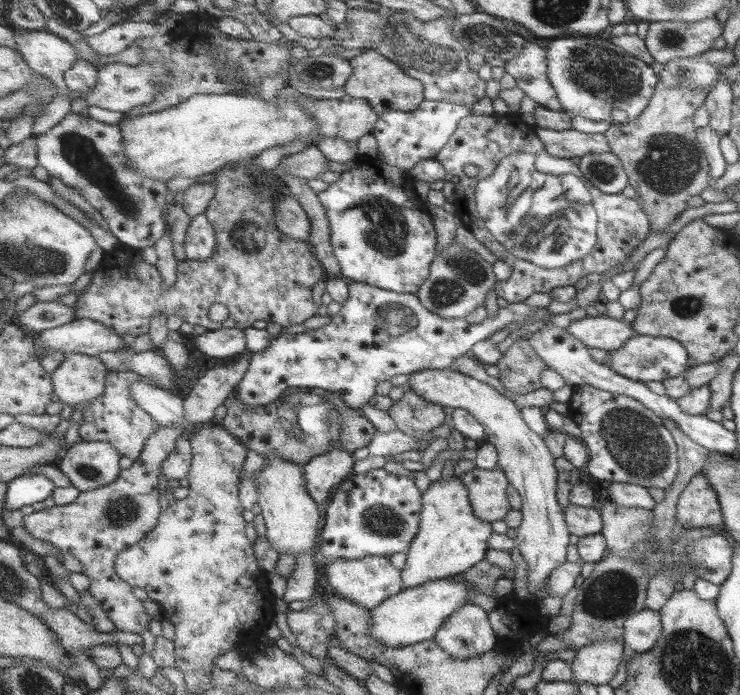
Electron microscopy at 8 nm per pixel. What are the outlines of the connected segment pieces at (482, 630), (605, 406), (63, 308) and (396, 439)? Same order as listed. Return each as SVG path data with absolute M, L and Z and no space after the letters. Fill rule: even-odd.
M470 603L450 616L433 639L454 658L469 659L492 651L494 644L496 644L497 635L489 622L489 614L482 608Z
M590 385L573 386L569 400L568 415L582 432L583 445L588 449L588 474L598 480L639 484L644 488L664 488L672 485L679 472L677 443L672 433L665 427L665 421L641 401L634 397L606 392Z
M54 300L34 303L24 312L20 312L16 323L26 329L26 332L33 332L34 335L37 335L43 330L62 326L74 318L73 306L67 306Z
M398 429L392 432L380 432L377 430L367 447L371 456L390 458L391 454L397 455L407 450L417 450L421 452L418 442L424 437L425 436L414 438L413 436L404 434Z

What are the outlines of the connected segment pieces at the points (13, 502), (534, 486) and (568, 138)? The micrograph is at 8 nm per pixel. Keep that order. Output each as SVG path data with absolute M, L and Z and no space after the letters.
M26 473L10 483L8 509L20 509L34 502L42 502L56 490L53 480L42 473Z
M452 368L421 370L410 375L405 387L434 404L467 410L485 428L486 436L481 443L490 443L496 447L498 468L505 472L509 484L512 484L521 496L522 506L519 511L523 514L523 519L516 530L518 534L515 541L528 571L528 592L545 598L544 589L550 573L567 562L566 548L570 544L568 538L571 534L560 510L561 503L556 500L559 472L554 467L555 456L552 451L542 437L525 423L521 409L513 400L475 377Z
M538 127L536 135L545 145L550 156L561 159L612 150L608 145L608 140L602 134L584 134L584 132L572 129L558 132Z

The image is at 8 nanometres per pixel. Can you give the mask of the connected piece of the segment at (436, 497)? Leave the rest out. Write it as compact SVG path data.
M459 477L434 481L424 492L422 505L420 531L406 551L408 559L402 568L406 589L466 573L484 560L489 551L490 536L494 534L491 523L473 512L468 488Z

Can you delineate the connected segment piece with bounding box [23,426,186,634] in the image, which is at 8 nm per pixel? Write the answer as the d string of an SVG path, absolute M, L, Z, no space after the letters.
M161 426L153 436L149 436L139 458L133 462L131 467L124 469L114 483L88 492L81 492L72 504L46 507L23 518L24 531L28 535L38 540L50 542L62 554L70 554L82 564L82 574L91 581L89 590L93 598L102 604L102 610L119 631L142 634L143 630L148 629L150 620L153 619L144 610L142 602L132 594L132 585L122 581L121 576L117 573L117 556L126 552L134 544L140 543L157 526L162 512L160 490L158 489L161 464L169 458L169 454L177 446L177 440L185 434L186 428L183 428L183 426Z

